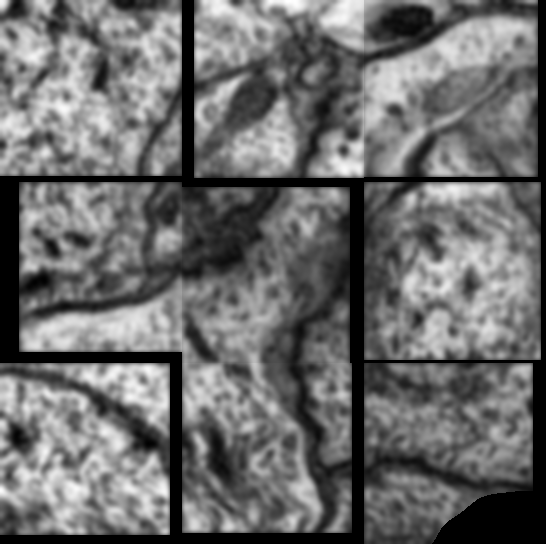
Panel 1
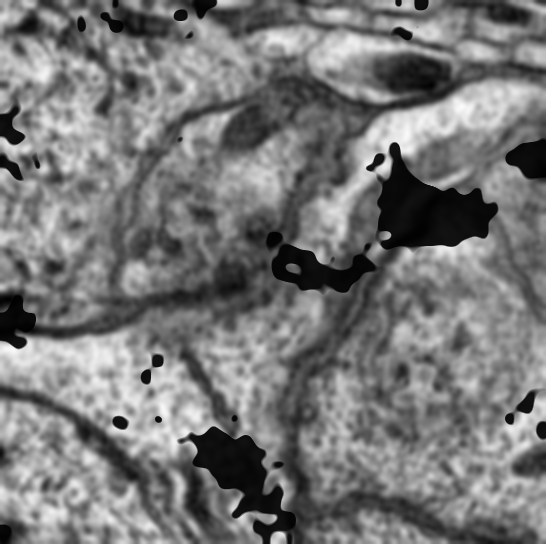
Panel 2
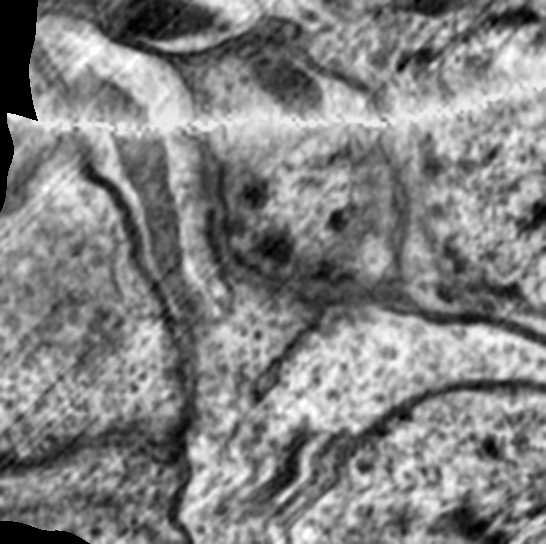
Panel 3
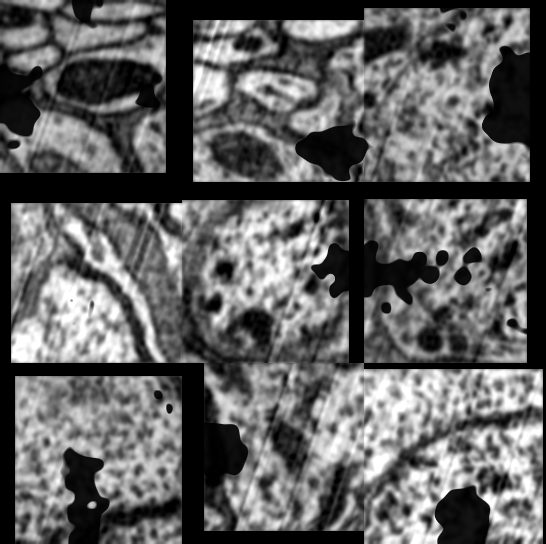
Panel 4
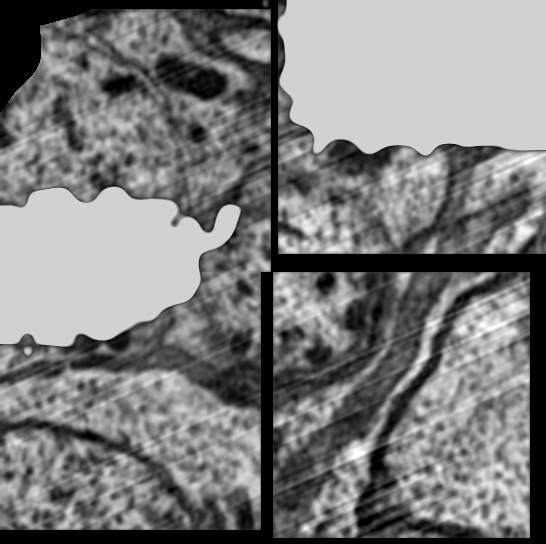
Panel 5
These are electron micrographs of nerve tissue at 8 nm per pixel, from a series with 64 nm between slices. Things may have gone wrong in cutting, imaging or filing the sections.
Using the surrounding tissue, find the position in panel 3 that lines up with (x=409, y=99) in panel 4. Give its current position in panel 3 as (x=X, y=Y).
(x=475, y=58)

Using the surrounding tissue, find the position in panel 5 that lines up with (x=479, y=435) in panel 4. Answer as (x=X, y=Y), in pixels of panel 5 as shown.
(x=84, y=447)

